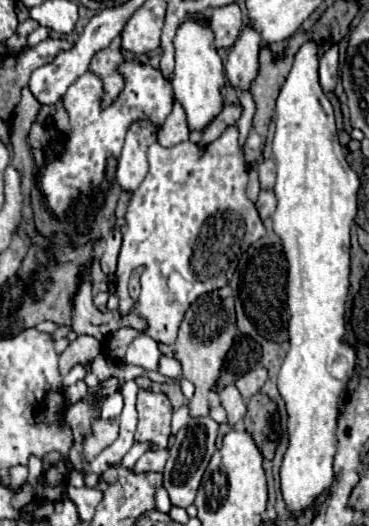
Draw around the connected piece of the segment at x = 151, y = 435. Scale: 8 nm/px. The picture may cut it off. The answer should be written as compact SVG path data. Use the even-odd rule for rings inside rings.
M139 390L137 412L139 412L139 422L137 422L135 440L153 442L153 450L167 448L169 424L171 424L171 416L173 416L173 408L171 408L167 396Z

